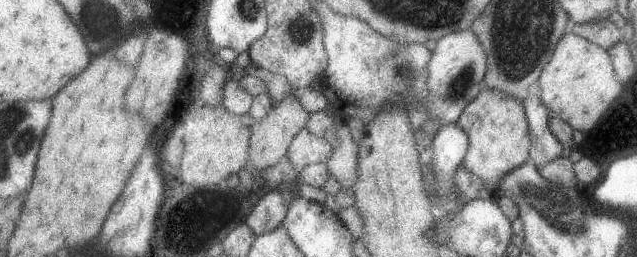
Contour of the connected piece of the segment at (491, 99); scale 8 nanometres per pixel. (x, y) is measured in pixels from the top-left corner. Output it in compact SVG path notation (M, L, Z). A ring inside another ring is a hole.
M483 87L477 99L471 101L461 113L458 125L469 139L463 167L494 192L499 189L505 173L530 162L531 137L521 100Z

